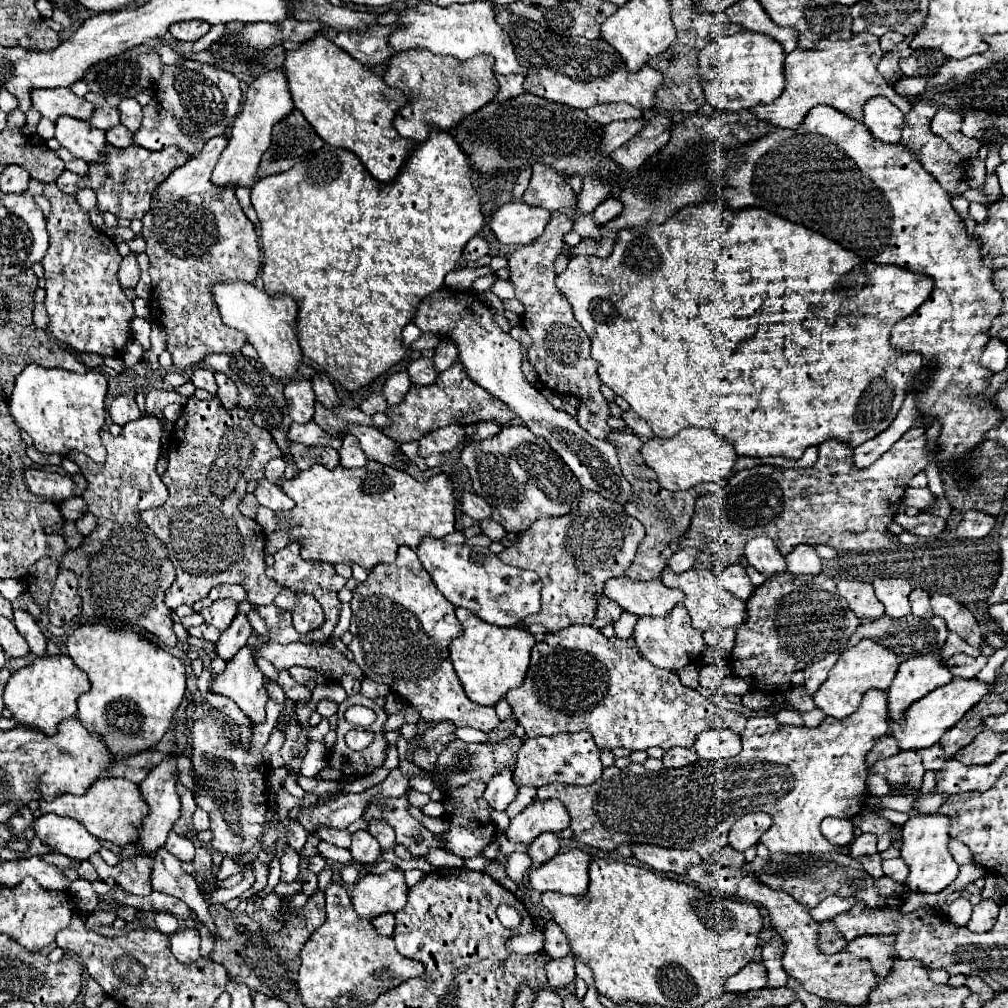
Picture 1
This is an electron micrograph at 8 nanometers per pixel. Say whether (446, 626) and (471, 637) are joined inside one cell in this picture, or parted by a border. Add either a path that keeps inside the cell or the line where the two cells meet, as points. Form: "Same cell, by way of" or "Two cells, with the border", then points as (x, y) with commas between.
Two cells, with the border (455, 607), (455, 614), (461, 623), (463, 631), (457, 639), (450, 643), (449, 656), (451, 662), (468, 699), (480, 705), (494, 707)

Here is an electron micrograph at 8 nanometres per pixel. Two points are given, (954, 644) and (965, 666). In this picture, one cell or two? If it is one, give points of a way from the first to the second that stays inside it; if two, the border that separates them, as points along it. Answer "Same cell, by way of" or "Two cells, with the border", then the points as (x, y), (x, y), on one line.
Two cells, with the border (946, 664), (948, 662), (948, 659), (950, 659), (950, 657), (952, 657), (952, 655), (955, 654), (966, 654), (970, 657), (975, 658), (981, 655)

